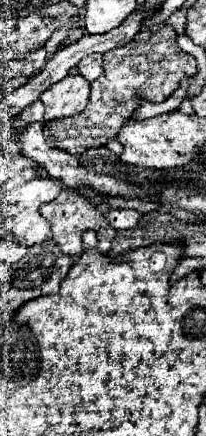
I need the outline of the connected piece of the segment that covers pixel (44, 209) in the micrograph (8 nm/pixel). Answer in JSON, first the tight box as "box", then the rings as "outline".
{"box":[40,190,116,258],"outline":[[[64,190],[54,202],[48,202],[46,206],[40,206],[40,214],[48,220],[50,224],[50,232],[52,232],[52,240],[54,244],[58,244],[58,248],[76,258],[80,254],[80,246],[82,246],[82,232],[84,230],[94,230],[98,236],[98,244],[96,250],[100,254],[108,254],[112,238],[116,234],[116,230],[106,222],[106,218],[102,216],[100,210],[96,210],[94,202],[86,202],[84,198],[78,198],[78,194],[74,194],[74,190]]]}

